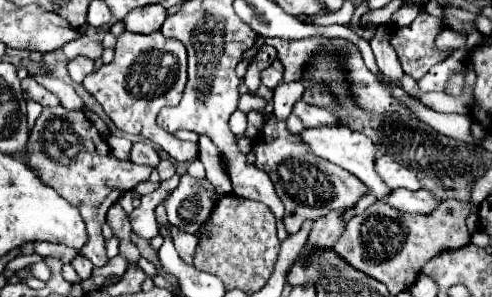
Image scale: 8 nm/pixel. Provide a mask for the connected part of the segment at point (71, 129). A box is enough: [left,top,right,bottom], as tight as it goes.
[27,104,153,266]

